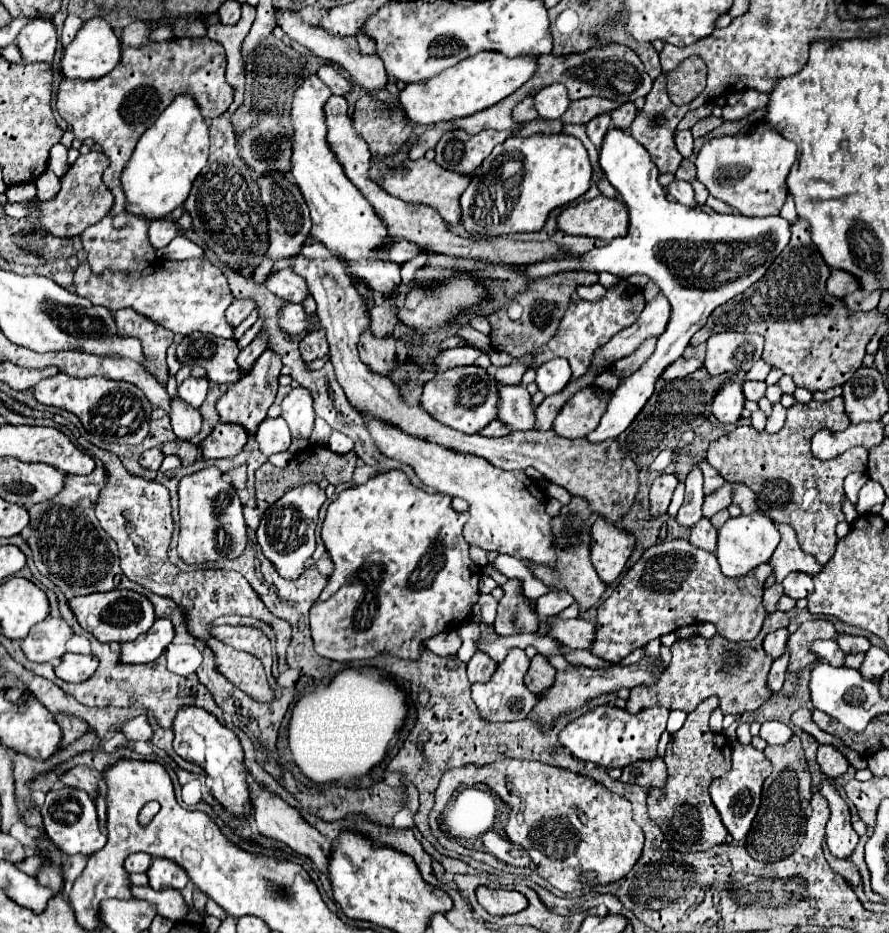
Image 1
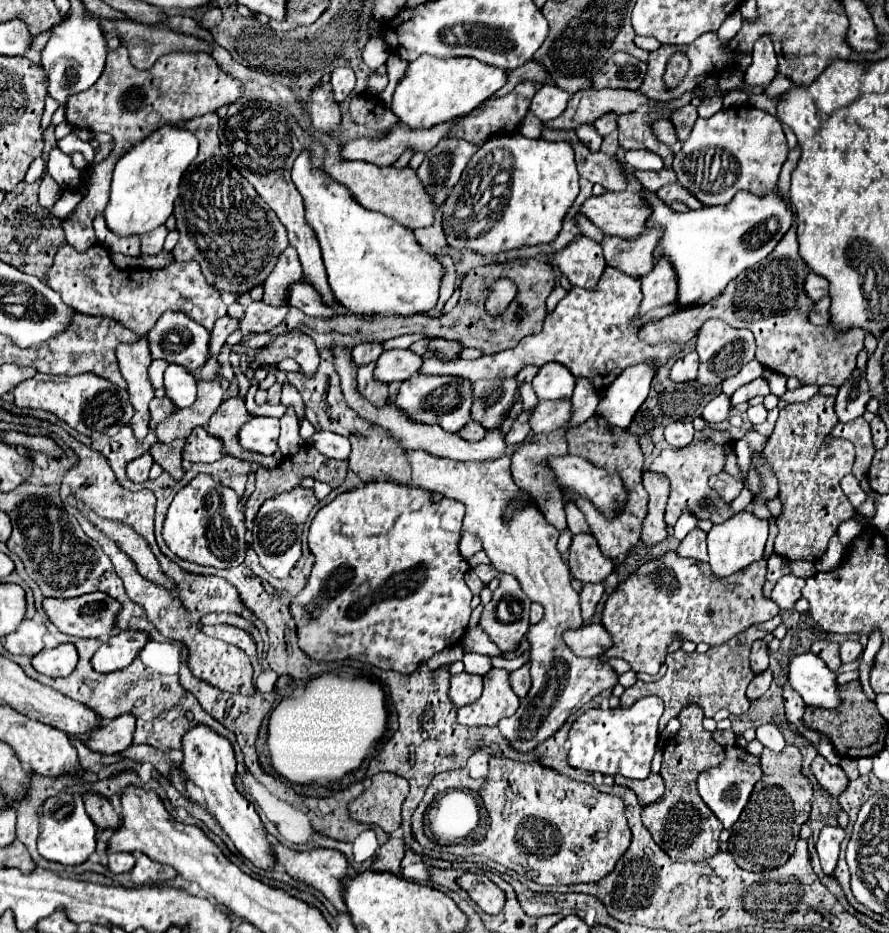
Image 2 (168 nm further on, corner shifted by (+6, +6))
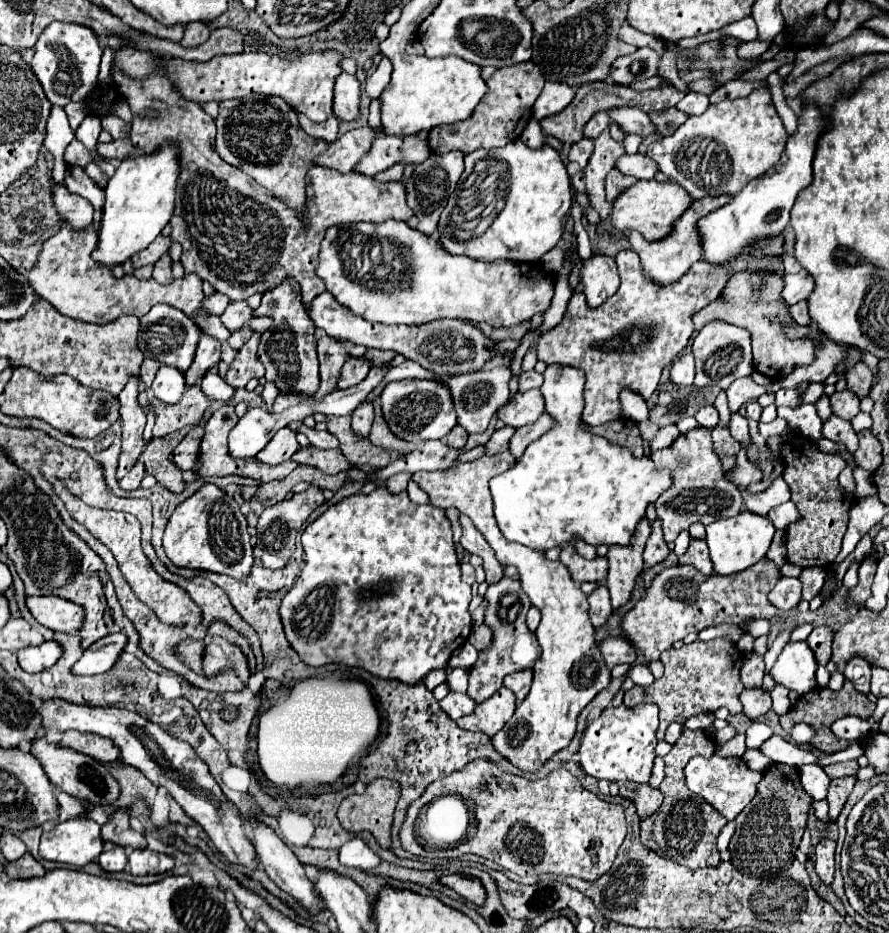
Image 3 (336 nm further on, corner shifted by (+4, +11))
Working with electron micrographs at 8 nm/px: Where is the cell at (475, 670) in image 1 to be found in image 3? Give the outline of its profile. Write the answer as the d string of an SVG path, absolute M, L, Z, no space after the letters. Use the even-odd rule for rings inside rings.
M450 692L444 700L440 700L440 708L448 714L448 718L458 720L458 718L474 712L474 702L470 702L470 698L466 698L466 694Z

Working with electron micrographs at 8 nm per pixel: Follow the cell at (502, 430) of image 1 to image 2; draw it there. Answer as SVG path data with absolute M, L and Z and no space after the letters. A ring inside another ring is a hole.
M470 421L464 425L464 429L460 431L462 439L470 439L470 441L480 441L486 435L486 429L478 423L478 421Z

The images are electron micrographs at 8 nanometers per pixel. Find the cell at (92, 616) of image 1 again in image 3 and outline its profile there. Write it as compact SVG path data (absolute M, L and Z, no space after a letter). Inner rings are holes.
M30 596L26 598L26 608L36 618L38 624L54 632L78 634L82 624L82 608L66 602L58 596Z

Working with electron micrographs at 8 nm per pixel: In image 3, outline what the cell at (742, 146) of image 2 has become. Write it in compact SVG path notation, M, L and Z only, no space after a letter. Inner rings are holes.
M766 88L754 90L746 98L736 100L724 100L718 104L712 104L706 108L700 116L690 116L672 136L658 138L648 144L646 156L652 158L660 172L664 172L670 180L678 182L694 200L706 198L706 196L718 196L718 194L738 194L750 180L762 176L774 162L778 162L784 146L786 146L786 130L776 114L776 108L772 104L770 92Z

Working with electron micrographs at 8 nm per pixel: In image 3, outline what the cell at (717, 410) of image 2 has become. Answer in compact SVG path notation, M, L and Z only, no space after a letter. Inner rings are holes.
M702 406L698 412L696 412L696 416L694 416L696 420L698 420L698 424L702 426L702 428L714 428L714 426L718 426L718 412L716 412L716 408L714 406Z

